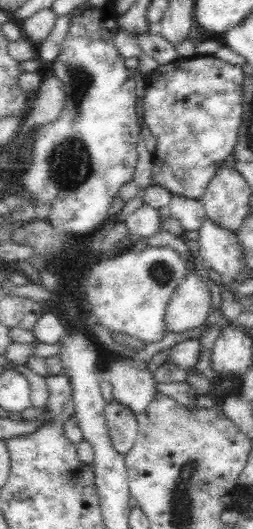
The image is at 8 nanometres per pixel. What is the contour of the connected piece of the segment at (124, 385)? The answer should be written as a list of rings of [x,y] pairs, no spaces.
[[[120,357],[108,366],[106,378],[112,386],[112,396],[120,404],[131,409],[131,413],[142,414],[156,396],[152,372],[144,368],[144,363]]]

